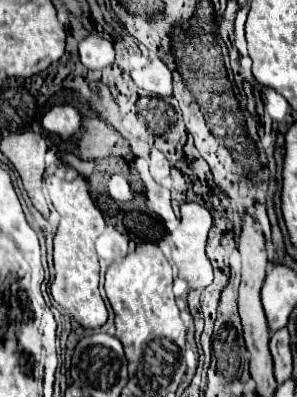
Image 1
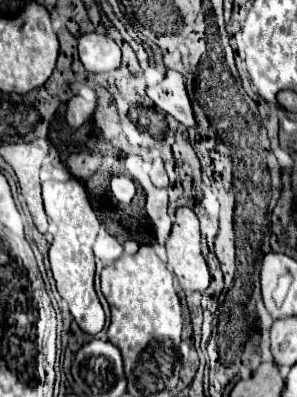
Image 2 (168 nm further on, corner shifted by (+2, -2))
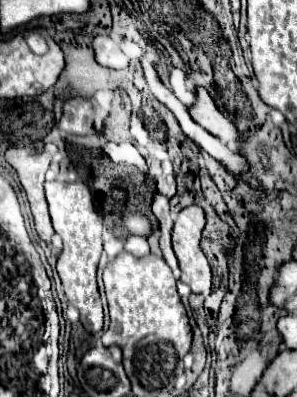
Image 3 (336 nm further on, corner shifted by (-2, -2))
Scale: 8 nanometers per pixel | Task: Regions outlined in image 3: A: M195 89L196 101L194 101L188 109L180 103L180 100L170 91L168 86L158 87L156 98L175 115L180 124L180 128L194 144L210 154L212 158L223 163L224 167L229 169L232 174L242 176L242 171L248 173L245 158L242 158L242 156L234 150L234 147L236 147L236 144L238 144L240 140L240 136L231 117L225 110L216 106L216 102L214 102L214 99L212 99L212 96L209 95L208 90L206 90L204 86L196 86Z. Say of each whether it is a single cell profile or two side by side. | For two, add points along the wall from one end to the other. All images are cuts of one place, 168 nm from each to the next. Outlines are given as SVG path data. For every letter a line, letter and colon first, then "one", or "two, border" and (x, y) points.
A: two, border (188, 109), (188, 114), (198, 124), (233, 149)

